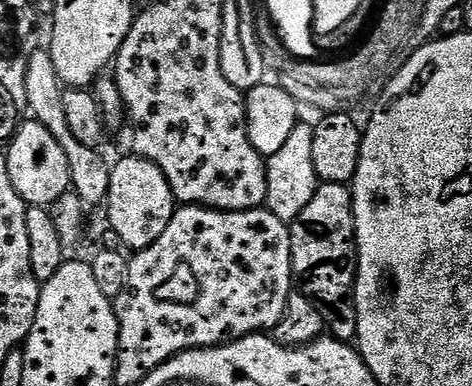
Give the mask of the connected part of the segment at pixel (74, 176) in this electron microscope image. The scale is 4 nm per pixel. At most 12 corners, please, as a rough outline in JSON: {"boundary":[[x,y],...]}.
{"boundary":[[48,50],[27,61],[28,114],[59,141],[71,190],[104,204],[110,164],[71,133]]}

